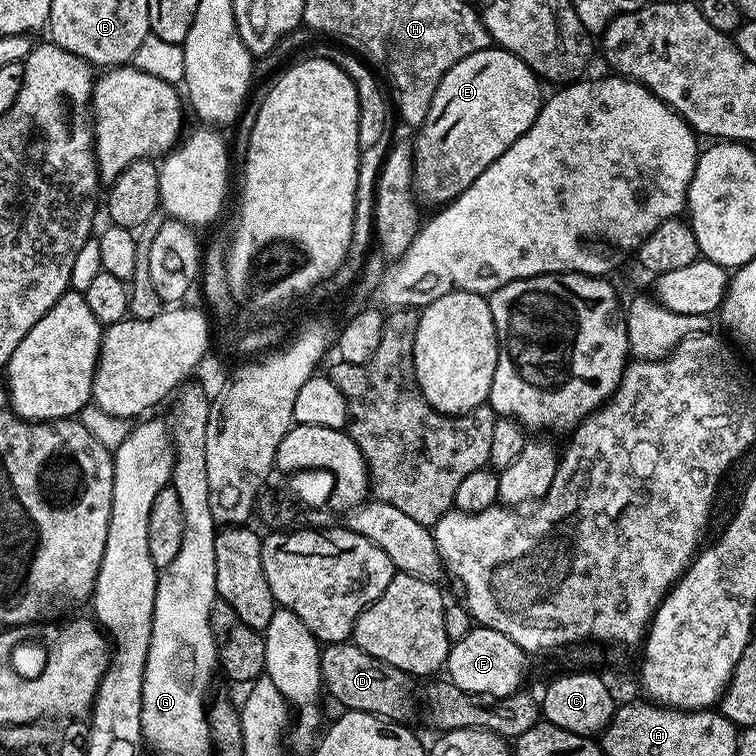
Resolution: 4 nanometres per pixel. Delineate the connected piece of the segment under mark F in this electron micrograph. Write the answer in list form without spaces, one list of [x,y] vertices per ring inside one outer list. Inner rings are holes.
[[[473,626],[466,638],[455,641],[449,647],[446,676],[454,686],[470,690],[474,694],[509,696],[525,687],[524,675],[528,672],[528,660],[529,653],[522,651],[518,642],[506,638],[506,634]]]

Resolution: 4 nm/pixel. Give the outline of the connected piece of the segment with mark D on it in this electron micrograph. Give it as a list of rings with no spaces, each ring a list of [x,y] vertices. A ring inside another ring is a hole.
[[[351,642],[324,644],[320,658],[323,687],[341,704],[339,706],[341,709],[350,712],[369,712],[375,716],[382,716],[385,720],[404,722],[409,719],[407,716],[415,710],[416,704],[418,708],[418,688],[416,692],[415,686],[412,685],[415,684],[413,677],[409,676],[407,672],[398,670],[394,666],[366,654],[366,650],[362,650],[356,644]]]

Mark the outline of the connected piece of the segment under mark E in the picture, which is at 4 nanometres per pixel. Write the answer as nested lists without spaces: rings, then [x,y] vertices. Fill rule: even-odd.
[[[497,46],[478,50],[462,58],[462,62],[450,66],[450,70],[446,70],[438,82],[430,110],[424,123],[419,125],[417,132],[420,133],[414,139],[412,174],[417,197],[425,205],[444,206],[464,193],[474,182],[474,178],[478,178],[478,174],[486,170],[486,166],[494,163],[514,141],[530,130],[534,118],[538,118],[540,113],[540,87],[541,79],[522,58]]]

